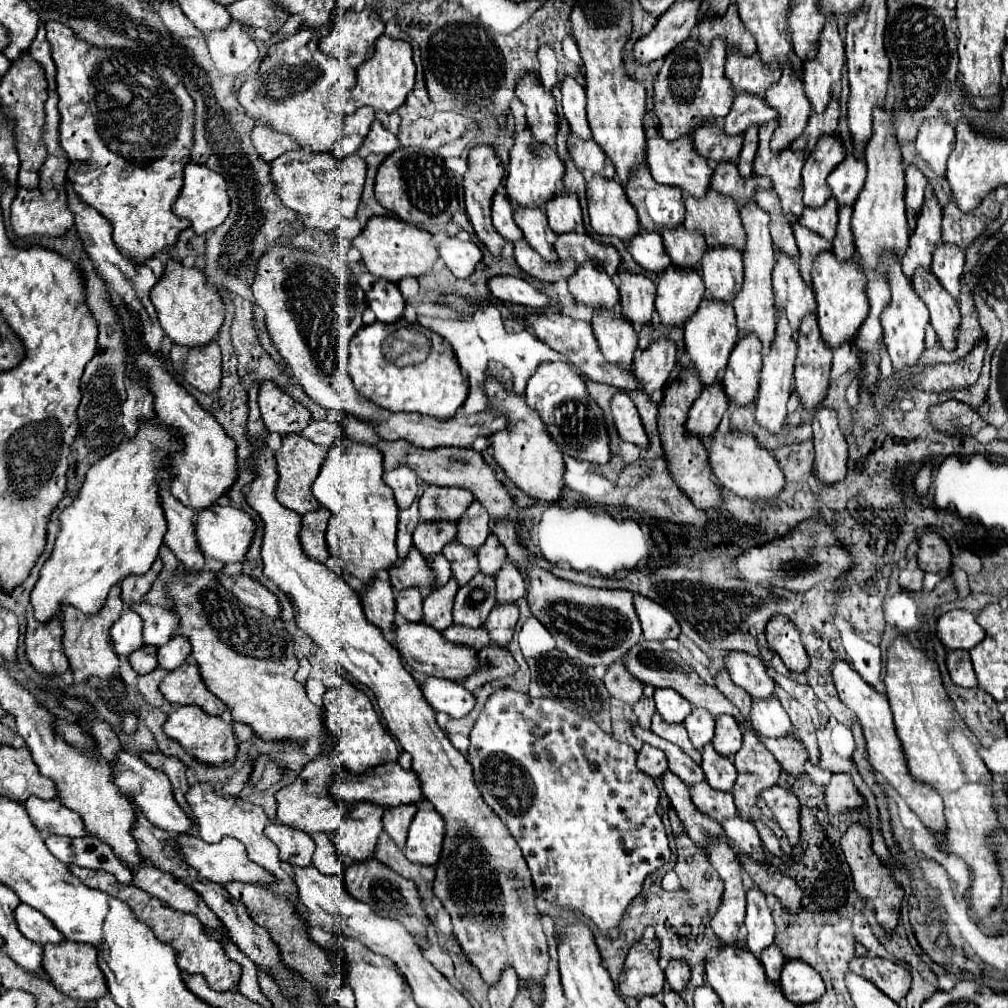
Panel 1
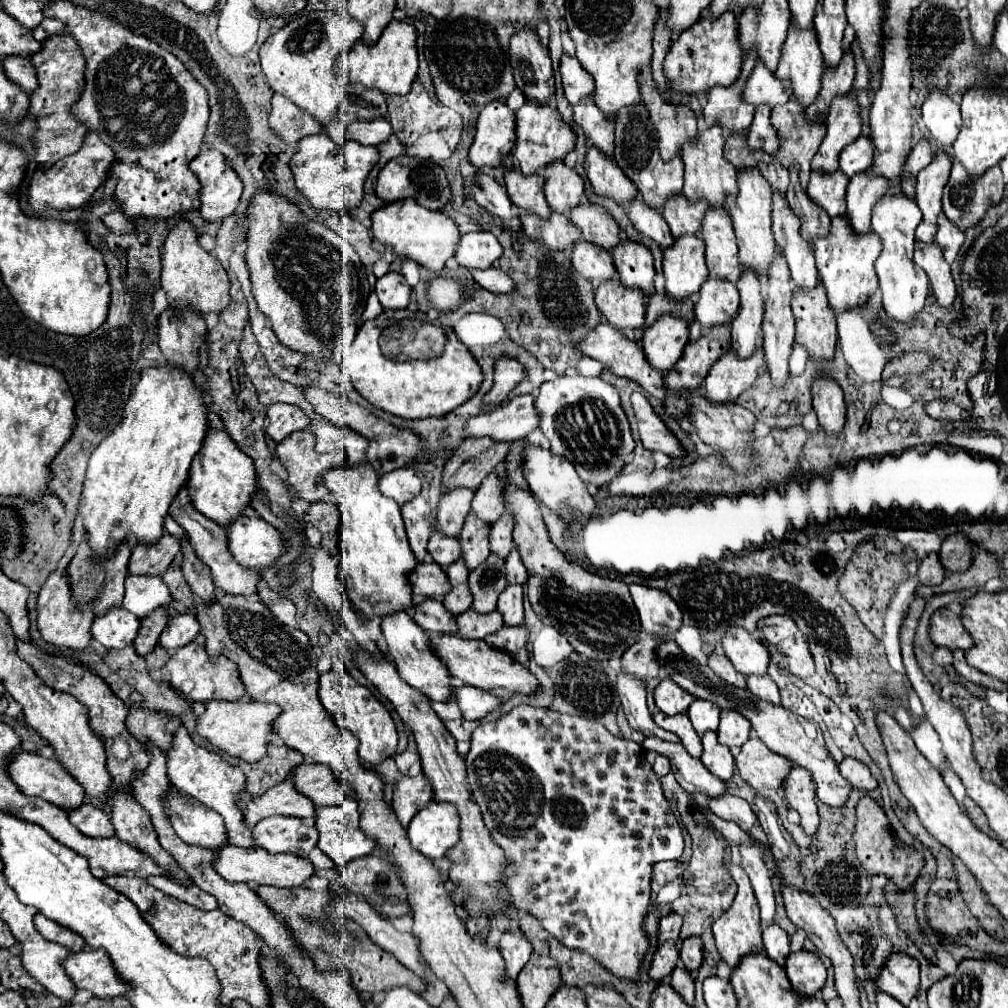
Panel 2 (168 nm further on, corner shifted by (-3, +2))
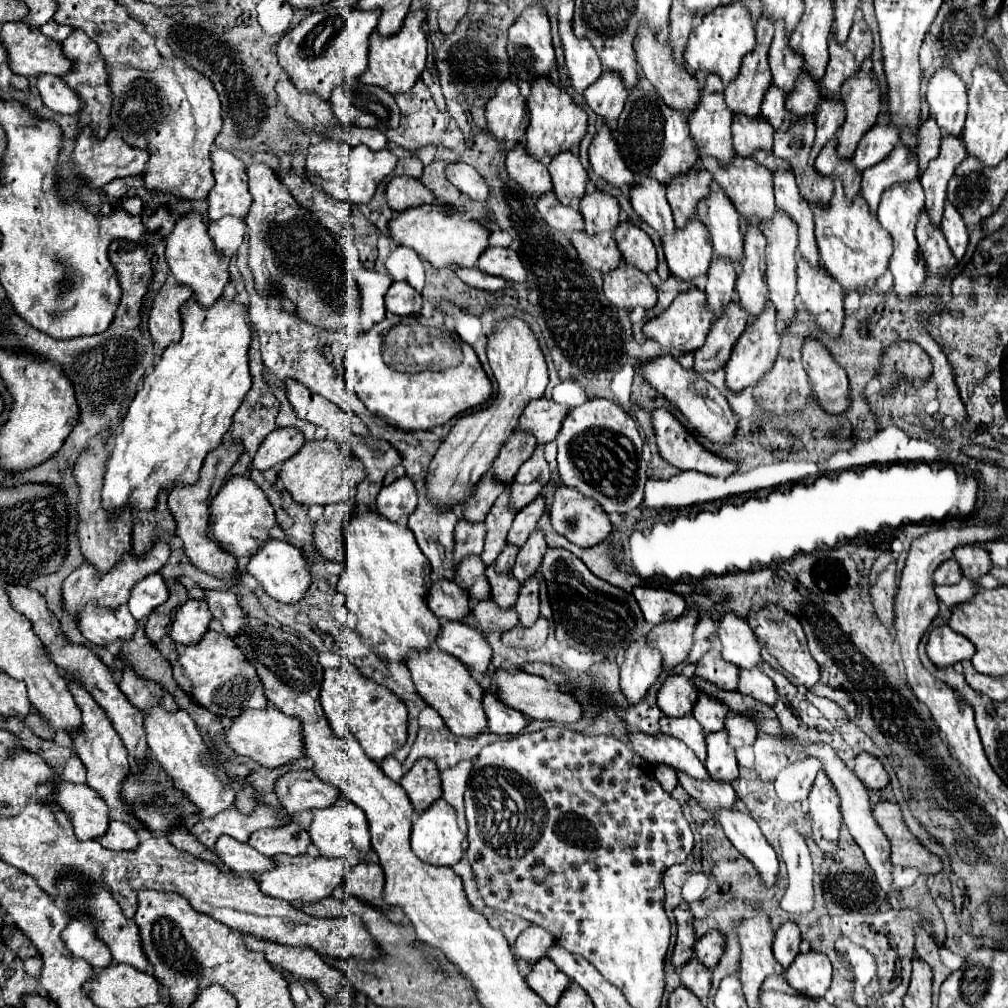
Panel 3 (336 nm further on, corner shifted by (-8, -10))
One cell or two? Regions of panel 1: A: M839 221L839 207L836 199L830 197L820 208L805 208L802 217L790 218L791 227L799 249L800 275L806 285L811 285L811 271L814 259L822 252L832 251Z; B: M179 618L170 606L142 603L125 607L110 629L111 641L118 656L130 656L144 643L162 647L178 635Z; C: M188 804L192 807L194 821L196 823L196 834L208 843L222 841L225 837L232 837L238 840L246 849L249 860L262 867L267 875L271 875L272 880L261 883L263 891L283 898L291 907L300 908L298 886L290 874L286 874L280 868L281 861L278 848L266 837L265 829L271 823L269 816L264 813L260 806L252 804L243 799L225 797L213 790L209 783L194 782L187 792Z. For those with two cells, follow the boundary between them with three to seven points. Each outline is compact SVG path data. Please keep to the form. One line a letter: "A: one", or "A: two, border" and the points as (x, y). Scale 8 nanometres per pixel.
A: two, border (798, 219), (797, 222), (809, 231), (831, 241)
B: two, border (132, 607), (142, 620), (142, 637), (145, 642)
C: one

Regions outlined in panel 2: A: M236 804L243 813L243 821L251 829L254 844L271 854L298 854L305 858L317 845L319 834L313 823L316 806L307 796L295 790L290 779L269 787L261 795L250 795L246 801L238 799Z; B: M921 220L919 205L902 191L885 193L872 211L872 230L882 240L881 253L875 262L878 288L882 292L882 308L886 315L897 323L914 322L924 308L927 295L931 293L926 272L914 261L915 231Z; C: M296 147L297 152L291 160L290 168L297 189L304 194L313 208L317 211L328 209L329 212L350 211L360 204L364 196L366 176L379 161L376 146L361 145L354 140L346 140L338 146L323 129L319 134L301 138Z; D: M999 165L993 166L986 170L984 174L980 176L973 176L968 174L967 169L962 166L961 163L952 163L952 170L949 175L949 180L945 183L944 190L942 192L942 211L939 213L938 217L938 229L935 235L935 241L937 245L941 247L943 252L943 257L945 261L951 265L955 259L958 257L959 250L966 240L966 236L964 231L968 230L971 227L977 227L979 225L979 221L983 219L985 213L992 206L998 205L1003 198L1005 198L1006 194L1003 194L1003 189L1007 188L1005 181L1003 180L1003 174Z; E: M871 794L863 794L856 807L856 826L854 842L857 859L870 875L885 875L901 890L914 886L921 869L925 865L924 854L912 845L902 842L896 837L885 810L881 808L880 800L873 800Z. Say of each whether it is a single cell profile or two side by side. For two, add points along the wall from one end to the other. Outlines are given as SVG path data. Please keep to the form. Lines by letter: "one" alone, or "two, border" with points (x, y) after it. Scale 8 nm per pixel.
A: two, border (312, 820), (295, 815), (270, 815), (260, 819), (250, 828)
B: one
C: one
D: two, border (942, 210), (952, 221), (963, 231)
E: one

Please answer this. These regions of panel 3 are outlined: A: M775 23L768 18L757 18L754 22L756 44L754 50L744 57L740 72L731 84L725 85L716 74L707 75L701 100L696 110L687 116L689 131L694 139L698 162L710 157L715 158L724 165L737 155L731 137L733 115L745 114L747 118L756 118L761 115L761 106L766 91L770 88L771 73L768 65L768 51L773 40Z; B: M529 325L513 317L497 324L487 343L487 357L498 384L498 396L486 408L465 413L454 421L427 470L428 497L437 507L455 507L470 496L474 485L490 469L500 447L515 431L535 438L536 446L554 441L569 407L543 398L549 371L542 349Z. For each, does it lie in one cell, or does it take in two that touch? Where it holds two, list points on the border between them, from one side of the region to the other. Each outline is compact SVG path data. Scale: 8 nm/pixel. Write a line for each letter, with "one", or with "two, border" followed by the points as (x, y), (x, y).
A: two, border (725, 85), (723, 99), (726, 107), (733, 114)
B: two, border (542, 398), (534, 398), (522, 410), (515, 430)

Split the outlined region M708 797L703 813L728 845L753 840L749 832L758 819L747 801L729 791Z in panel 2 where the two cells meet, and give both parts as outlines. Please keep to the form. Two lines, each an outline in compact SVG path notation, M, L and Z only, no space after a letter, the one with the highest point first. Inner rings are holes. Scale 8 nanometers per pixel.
M726 791L726 794L708 797L706 809L718 818L737 823L744 832L749 833L758 821L749 803L729 791Z
M703 809L703 813L713 825L714 830L717 830L721 837L725 838L728 845L741 845L742 842L753 840L750 834L741 830L737 823L718 818L709 809Z

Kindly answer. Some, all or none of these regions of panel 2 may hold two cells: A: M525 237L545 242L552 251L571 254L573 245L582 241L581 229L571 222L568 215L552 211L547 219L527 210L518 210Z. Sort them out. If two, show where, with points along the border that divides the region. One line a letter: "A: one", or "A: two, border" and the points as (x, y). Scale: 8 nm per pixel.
A: one

